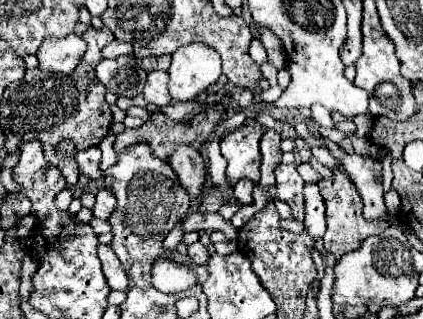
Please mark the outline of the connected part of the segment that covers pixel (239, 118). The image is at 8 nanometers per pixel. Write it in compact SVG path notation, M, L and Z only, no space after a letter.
M241 110L232 117L222 121L215 127L215 134L221 135L227 129L237 129L244 125L247 119L247 110Z

